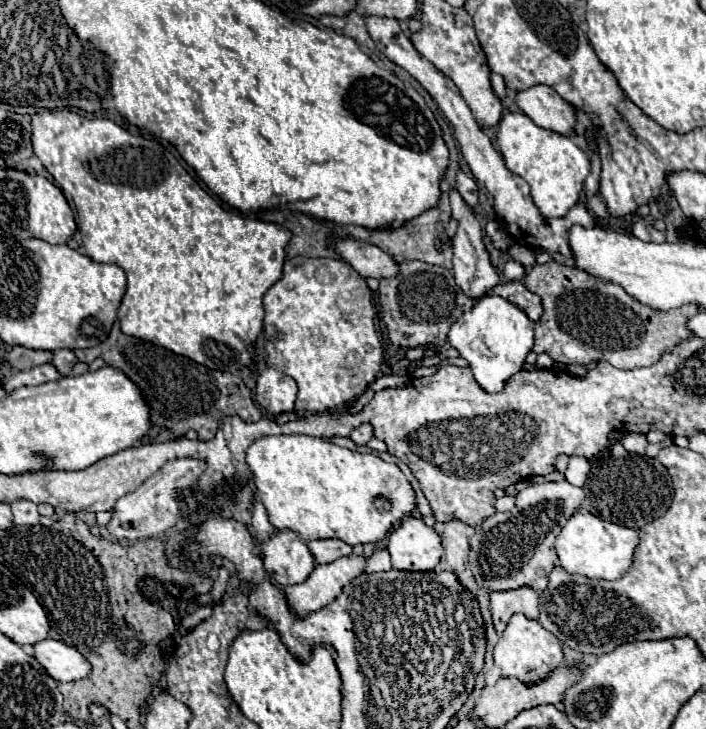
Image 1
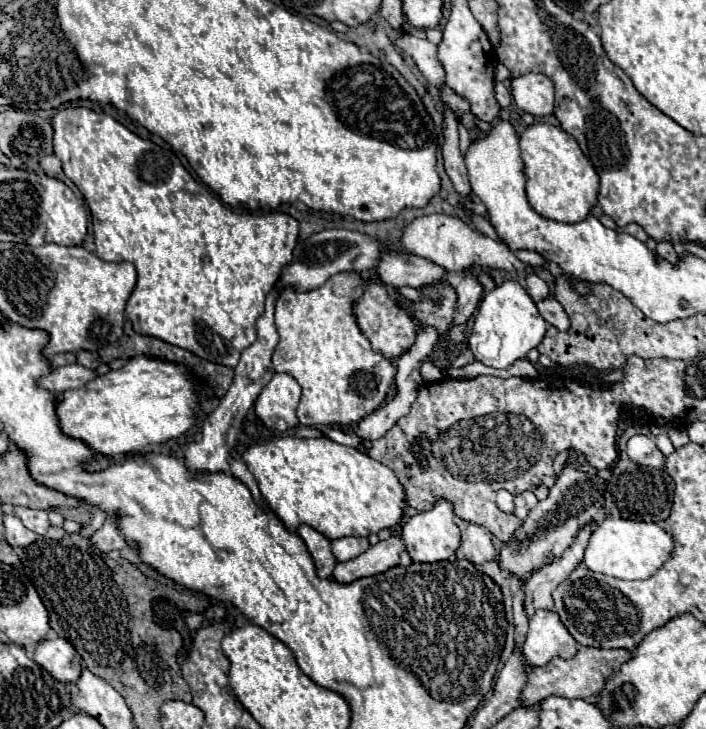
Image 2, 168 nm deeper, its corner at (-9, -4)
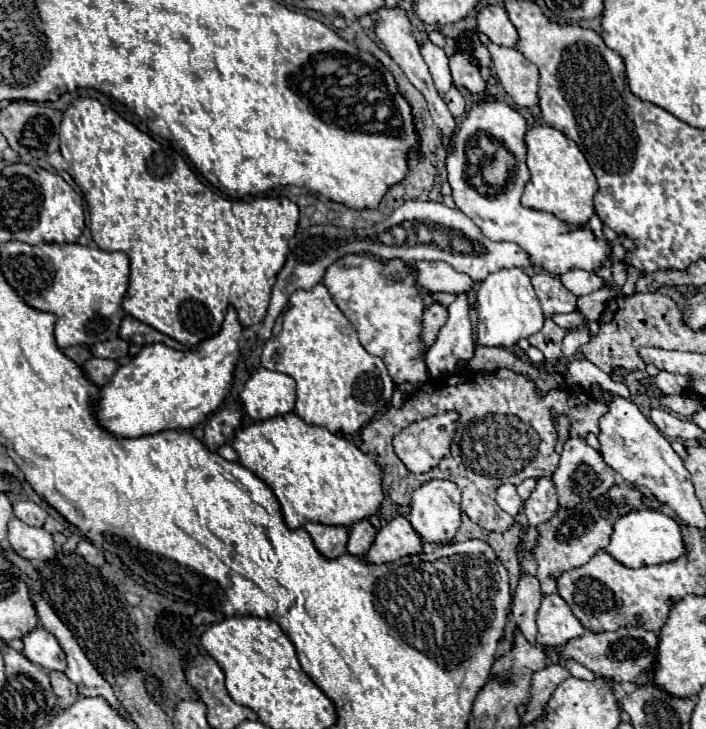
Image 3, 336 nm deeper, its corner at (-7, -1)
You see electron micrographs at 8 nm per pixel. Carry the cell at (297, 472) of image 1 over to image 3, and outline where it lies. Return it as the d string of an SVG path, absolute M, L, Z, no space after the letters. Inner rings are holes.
M290 413L286 417L274 417L268 421L252 423L246 429L238 429L232 439L232 447L240 457L240 463L252 471L258 479L262 479L280 501L284 521L290 529L302 527L306 521L336 525L336 527L352 527L358 521L370 519L378 515L384 493L384 469L376 465L376 457L370 453L362 453L356 445L348 443L344 437L330 433L328 429L308 425L298 415Z

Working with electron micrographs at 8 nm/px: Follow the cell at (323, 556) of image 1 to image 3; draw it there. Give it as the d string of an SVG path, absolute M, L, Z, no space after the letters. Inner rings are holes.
M360 521L360 523L352 525L352 527L350 527L350 535L348 535L346 553L356 555L356 557L364 555L364 553L370 549L374 537L376 537L376 531L374 531L374 527L370 525L370 521Z

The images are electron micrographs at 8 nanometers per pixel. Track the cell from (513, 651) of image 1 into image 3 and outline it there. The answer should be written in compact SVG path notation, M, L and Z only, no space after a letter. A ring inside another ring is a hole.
M552 593L542 599L542 605L536 615L536 643L542 647L560 647L568 641L584 635L584 627L572 615L568 603Z

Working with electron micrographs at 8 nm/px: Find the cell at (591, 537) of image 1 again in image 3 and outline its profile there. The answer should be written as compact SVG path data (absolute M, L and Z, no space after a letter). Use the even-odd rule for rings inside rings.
M636 509L614 523L610 543L604 547L604 551L620 561L624 567L640 569L646 565L658 565L678 559L684 553L684 541L678 523L670 515L652 509Z

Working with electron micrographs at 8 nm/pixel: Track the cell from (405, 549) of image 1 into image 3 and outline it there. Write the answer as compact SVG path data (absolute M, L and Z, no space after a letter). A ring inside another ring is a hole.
M428 481L412 493L412 505L408 521L424 543L452 543L460 527L460 491L452 481Z

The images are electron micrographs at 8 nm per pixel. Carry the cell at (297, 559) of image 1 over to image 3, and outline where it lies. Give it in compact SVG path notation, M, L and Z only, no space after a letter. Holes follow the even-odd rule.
M306 523L304 529L314 541L314 547L330 561L346 553L348 527L328 527L322 523Z

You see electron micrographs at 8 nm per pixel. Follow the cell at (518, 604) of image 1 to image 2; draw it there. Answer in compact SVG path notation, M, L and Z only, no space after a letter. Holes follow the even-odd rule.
M596 522L586 524L578 530L578 534L574 536L574 542L570 548L566 548L566 552L562 554L562 558L554 558L552 562L544 564L540 570L532 572L528 582L526 582L526 612L528 616L532 616L536 610L540 608L554 608L554 600L552 600L552 592L558 584L562 584L574 570L576 566L582 562L584 558L584 550L588 544L590 534L594 532Z

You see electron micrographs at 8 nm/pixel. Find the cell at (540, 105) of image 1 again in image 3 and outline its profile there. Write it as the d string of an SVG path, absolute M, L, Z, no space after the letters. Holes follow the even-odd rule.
M482 37L482 43L488 47L492 55L494 71L500 85L514 99L514 103L520 107L536 107L540 99L540 73L536 65L532 65L516 49L492 45L486 37Z

